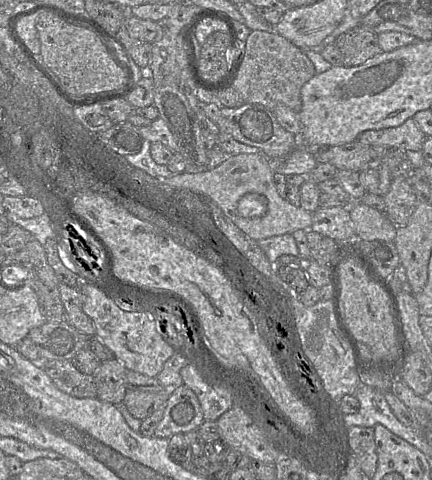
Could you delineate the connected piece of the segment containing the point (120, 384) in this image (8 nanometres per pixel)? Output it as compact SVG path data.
M118 359L101 361L93 375L97 387L97 397L112 404L123 402L128 390L126 367Z

